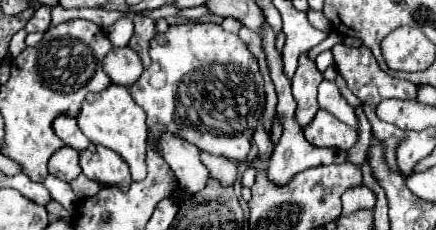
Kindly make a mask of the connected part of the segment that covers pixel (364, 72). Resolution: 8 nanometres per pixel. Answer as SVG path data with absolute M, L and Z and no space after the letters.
M335 44L331 48L333 56L335 56L335 66L337 66L337 72L345 78L347 82L347 88L365 104L371 104L371 106L377 106L381 100L387 100L387 98L399 98L399 100L415 100L417 98L417 86L407 82L407 80L397 80L397 78L391 78L387 76L375 56L371 54L369 48L365 46L359 46L359 48L353 48L353 46L345 46L345 44Z

